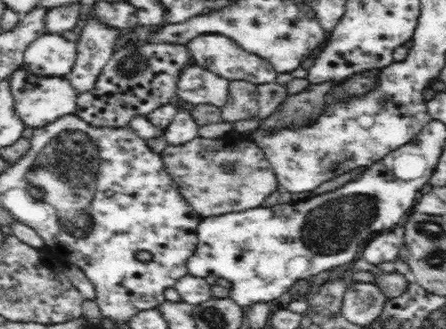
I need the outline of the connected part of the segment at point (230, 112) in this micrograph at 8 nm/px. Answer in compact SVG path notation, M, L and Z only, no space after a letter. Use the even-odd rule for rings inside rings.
M229 80L227 103L219 109L221 122L233 123L256 117L259 110L257 86L246 80Z

